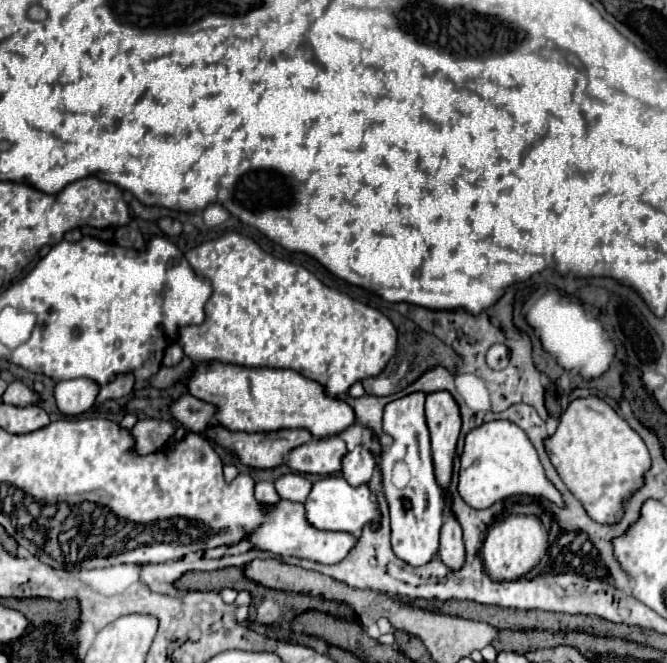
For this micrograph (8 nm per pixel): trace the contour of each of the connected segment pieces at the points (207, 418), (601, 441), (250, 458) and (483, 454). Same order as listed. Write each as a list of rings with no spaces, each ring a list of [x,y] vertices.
[[[185,394],[177,402],[173,402],[171,412],[179,422],[185,424],[189,432],[201,432],[211,420],[215,420],[217,408],[191,394]]]
[[[597,396],[579,398],[565,408],[557,432],[547,438],[547,454],[589,518],[611,526],[621,520],[623,504],[643,488],[645,474],[651,468],[651,456],[641,436]]]
[[[215,426],[207,432],[217,444],[231,448],[239,460],[253,468],[275,468],[283,464],[287,450],[301,446],[313,438],[313,434],[305,428],[295,430],[277,430],[277,432],[229,432],[227,428]]]
[[[487,422],[475,428],[465,438],[465,448],[461,456],[461,474],[459,474],[459,494],[461,498],[475,508],[489,508],[491,504],[511,496],[511,494],[531,494],[541,496],[557,506],[563,506],[561,494],[547,480],[543,466],[531,440],[519,426],[513,422]]]

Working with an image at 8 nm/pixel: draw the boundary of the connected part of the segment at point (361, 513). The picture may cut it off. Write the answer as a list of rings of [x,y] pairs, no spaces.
[[[327,476],[313,484],[313,490],[305,502],[307,520],[319,530],[339,530],[339,532],[361,532],[365,526],[371,530],[379,530],[381,526],[381,512],[377,500],[373,500],[371,490],[367,484],[357,488],[343,482],[341,476]]]

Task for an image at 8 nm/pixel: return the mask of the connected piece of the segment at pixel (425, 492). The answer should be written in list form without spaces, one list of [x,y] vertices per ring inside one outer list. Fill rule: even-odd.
[[[415,392],[385,406],[383,414],[383,452],[381,452],[381,476],[383,490],[389,502],[391,514],[391,544],[397,558],[411,566],[427,564],[439,550],[439,530],[443,526],[443,506],[445,498],[435,482],[435,472],[431,466],[431,444],[429,430],[423,412],[425,396]],[[409,500],[409,508],[403,502]]]

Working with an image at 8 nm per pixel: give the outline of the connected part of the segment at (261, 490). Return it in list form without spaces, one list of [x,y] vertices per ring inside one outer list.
[[[257,482],[257,486],[255,486],[255,498],[259,502],[267,502],[267,504],[279,502],[279,494],[275,492],[275,486],[271,482]]]

